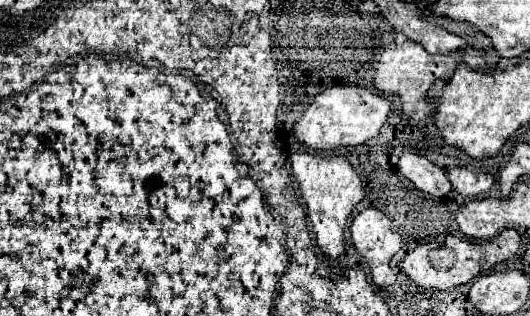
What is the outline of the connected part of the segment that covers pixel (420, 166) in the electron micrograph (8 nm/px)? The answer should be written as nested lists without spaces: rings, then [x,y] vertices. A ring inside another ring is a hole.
[[[402,153],[400,157],[400,173],[410,179],[410,183],[428,195],[444,197],[452,185],[448,181],[448,175],[434,163],[430,163],[426,157],[418,153]]]

